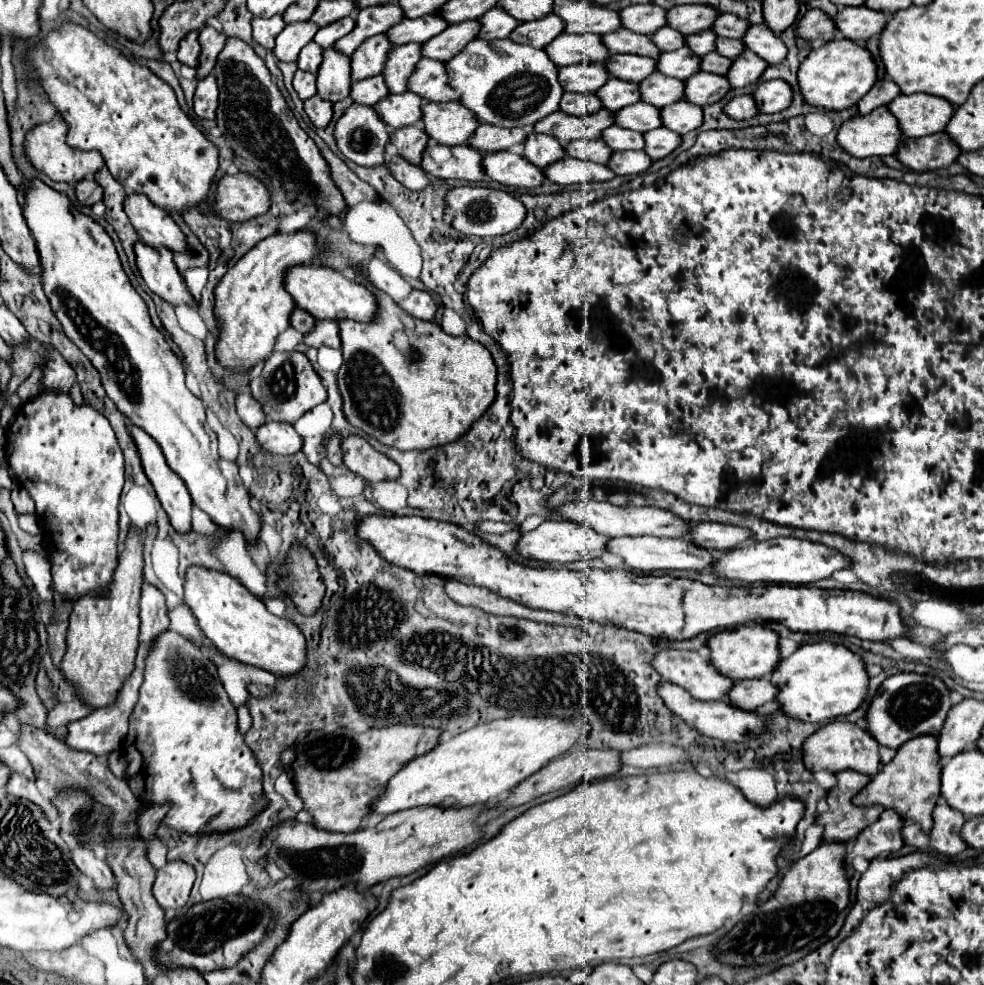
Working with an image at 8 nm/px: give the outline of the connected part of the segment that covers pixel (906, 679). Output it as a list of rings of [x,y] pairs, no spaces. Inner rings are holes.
[[[900,672],[886,678],[884,686],[874,696],[868,708],[868,730],[872,736],[888,748],[900,748],[904,742],[922,734],[940,734],[950,702],[950,688],[936,674],[912,674]]]

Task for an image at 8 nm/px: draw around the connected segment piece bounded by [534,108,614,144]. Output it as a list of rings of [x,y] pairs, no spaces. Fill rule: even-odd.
[[[602,108],[598,114],[588,116],[588,118],[576,118],[576,116],[564,116],[564,112],[554,112],[550,116],[546,116],[544,120],[536,122],[534,130],[540,134],[548,134],[560,140],[560,144],[568,144],[572,140],[580,140],[580,138],[592,138],[598,140],[602,130],[612,126],[614,118],[612,112],[608,112],[606,108]]]

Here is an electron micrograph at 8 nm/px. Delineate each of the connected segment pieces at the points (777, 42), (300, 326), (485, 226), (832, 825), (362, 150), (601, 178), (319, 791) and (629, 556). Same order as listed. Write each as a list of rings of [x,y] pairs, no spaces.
[[[766,24],[750,26],[742,38],[744,46],[768,64],[780,64],[786,58],[786,46]]]
[[[294,308],[292,310],[292,314],[290,314],[290,326],[294,330],[298,330],[300,334],[304,334],[304,332],[312,330],[312,324],[314,324],[314,318],[308,312],[304,312],[302,308]]]
[[[460,186],[460,188],[452,188],[444,200],[446,200],[446,208],[454,210],[452,228],[456,228],[458,232],[462,232],[466,236],[478,236],[478,238],[502,236],[502,234],[516,230],[522,224],[522,220],[526,218],[524,204],[518,198],[514,198],[502,190]]]
[[[838,772],[838,784],[828,792],[828,798],[826,798],[826,802],[828,802],[830,808],[828,808],[828,812],[824,812],[824,814],[820,814],[816,818],[816,824],[824,826],[824,840],[826,842],[850,842],[866,826],[874,824],[880,818],[880,814],[884,812],[882,806],[876,806],[876,804],[874,806],[856,806],[856,804],[852,804],[852,798],[868,782],[870,782],[870,778],[864,776],[864,774],[858,774],[858,772]]]
[[[352,104],[334,126],[338,150],[360,166],[384,164],[384,148],[388,144],[386,124],[378,118],[374,108]]]
[[[564,156],[562,160],[544,168],[544,176],[554,184],[570,186],[570,184],[606,182],[606,180],[612,180],[616,174],[604,164],[590,164],[584,160],[574,160],[570,156]]]
[[[388,726],[388,728],[370,728],[362,734],[352,732],[348,728],[340,728],[334,734],[318,736],[318,732],[308,734],[302,740],[302,752],[298,748],[298,758],[294,766],[294,786],[298,796],[304,800],[304,810],[314,818],[314,826],[328,832],[356,832],[360,822],[370,814],[372,802],[384,792],[388,780],[410,760],[430,752],[440,740],[440,732],[436,728],[420,728],[420,726]]]
[[[636,536],[636,538],[612,538],[608,542],[610,554],[620,556],[630,568],[640,572],[652,570],[710,570],[716,556],[706,548],[696,548],[692,540],[672,540],[672,538],[656,538],[656,536]]]

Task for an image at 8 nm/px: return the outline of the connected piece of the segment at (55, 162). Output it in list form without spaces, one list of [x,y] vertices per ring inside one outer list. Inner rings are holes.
[[[54,118],[50,122],[40,124],[38,128],[32,128],[32,132],[28,132],[26,142],[24,142],[24,150],[26,150],[26,156],[28,156],[30,164],[36,170],[44,172],[54,182],[66,182],[66,184],[74,186],[82,178],[94,176],[104,166],[104,160],[102,160],[100,152],[96,152],[96,150],[80,152],[80,150],[68,146],[66,144],[66,134],[68,134],[68,124],[60,118]]]

